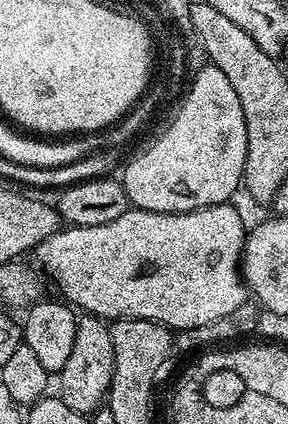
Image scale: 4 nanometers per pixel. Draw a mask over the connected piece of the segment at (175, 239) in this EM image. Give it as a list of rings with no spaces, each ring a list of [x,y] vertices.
[[[229,203],[208,205],[202,209],[192,209],[189,213],[156,213],[155,211],[130,207],[126,209],[123,215],[119,215],[119,219],[115,219],[111,223],[99,223],[99,227],[82,227],[82,225],[61,227],[49,236],[48,241],[36,245],[35,255],[37,255],[38,261],[36,264],[42,270],[45,268],[49,272],[50,279],[57,284],[58,291],[62,293],[58,294],[68,304],[84,311],[86,314],[102,318],[106,322],[112,323],[121,320],[123,317],[130,317],[131,319],[154,321],[170,331],[203,327],[215,319],[223,319],[223,315],[235,311],[235,307],[239,307],[247,299],[247,286],[241,275],[241,252],[245,250],[247,225],[241,222],[240,215],[231,206],[232,204]]]

